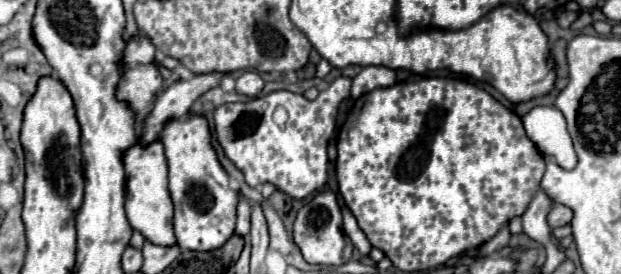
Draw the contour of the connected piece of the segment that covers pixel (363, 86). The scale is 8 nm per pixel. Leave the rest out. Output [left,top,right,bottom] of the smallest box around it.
[352,67,396,99]

